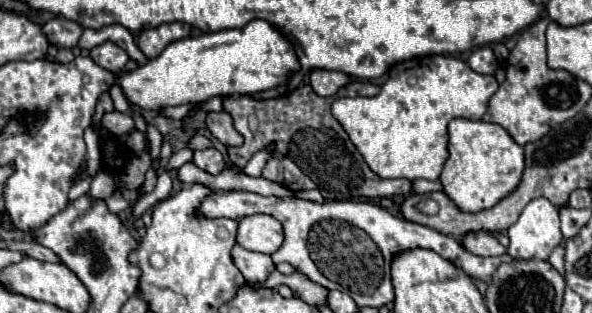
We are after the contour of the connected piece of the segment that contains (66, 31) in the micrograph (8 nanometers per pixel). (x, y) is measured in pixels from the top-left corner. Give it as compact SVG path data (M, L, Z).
M52 18L42 26L42 32L50 40L50 44L58 48L74 48L82 36L82 26L78 22L70 22L66 18Z

